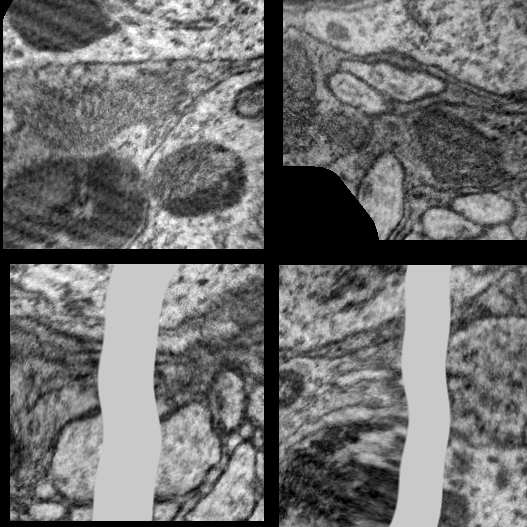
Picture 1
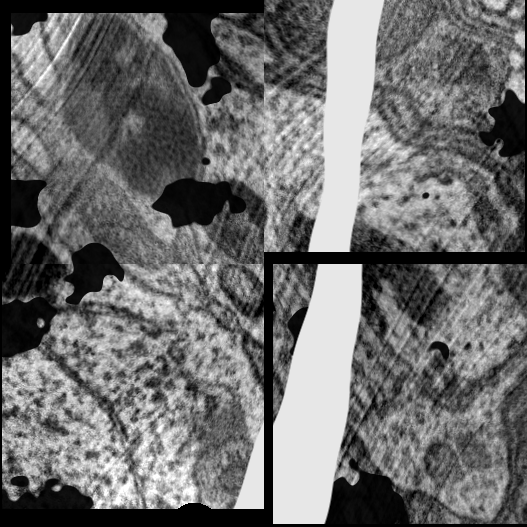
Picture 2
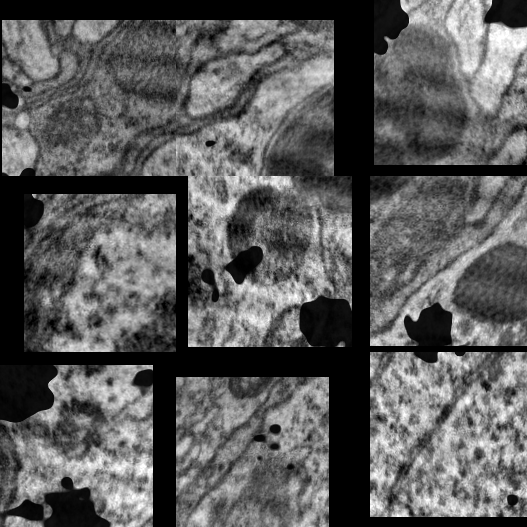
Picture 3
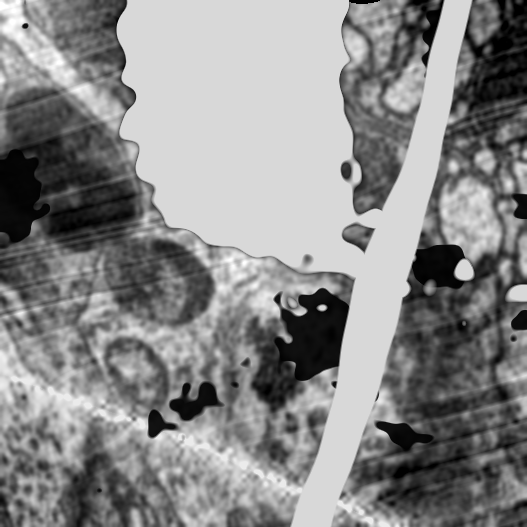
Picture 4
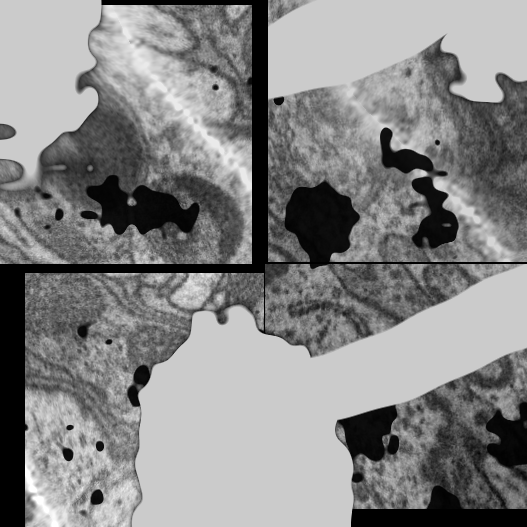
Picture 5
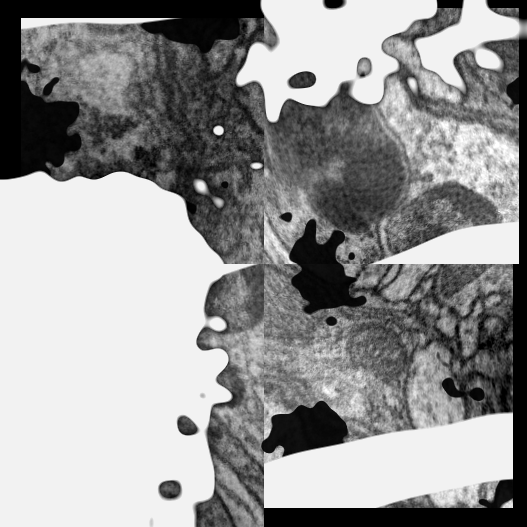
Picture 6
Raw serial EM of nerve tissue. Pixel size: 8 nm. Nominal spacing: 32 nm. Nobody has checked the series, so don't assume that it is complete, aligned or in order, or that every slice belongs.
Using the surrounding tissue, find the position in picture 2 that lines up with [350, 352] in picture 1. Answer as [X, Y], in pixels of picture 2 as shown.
[277, 381]

